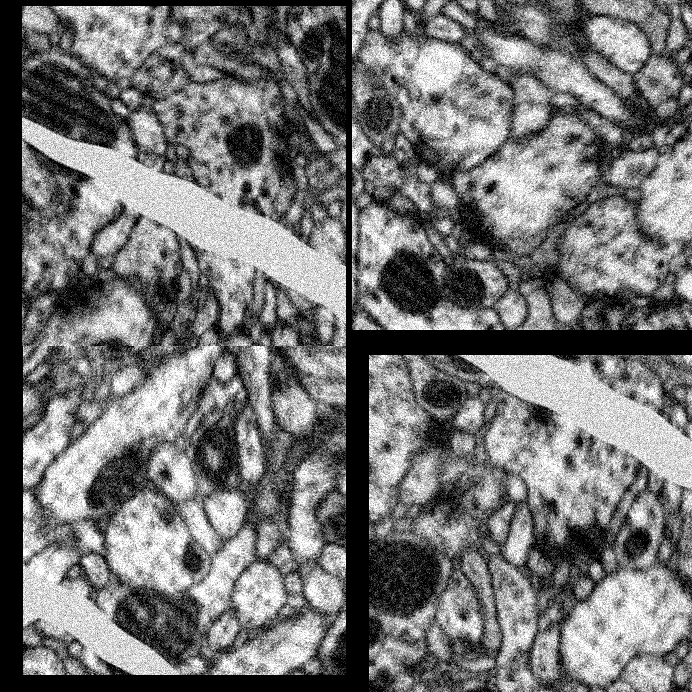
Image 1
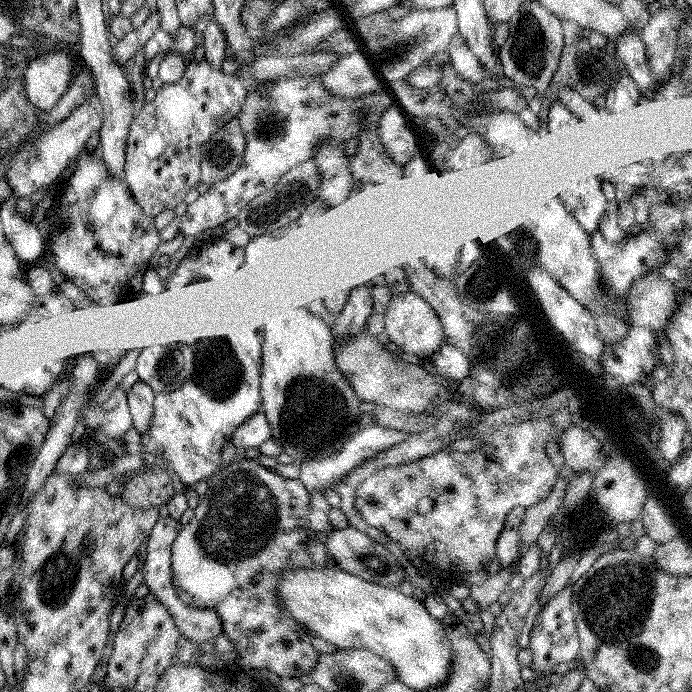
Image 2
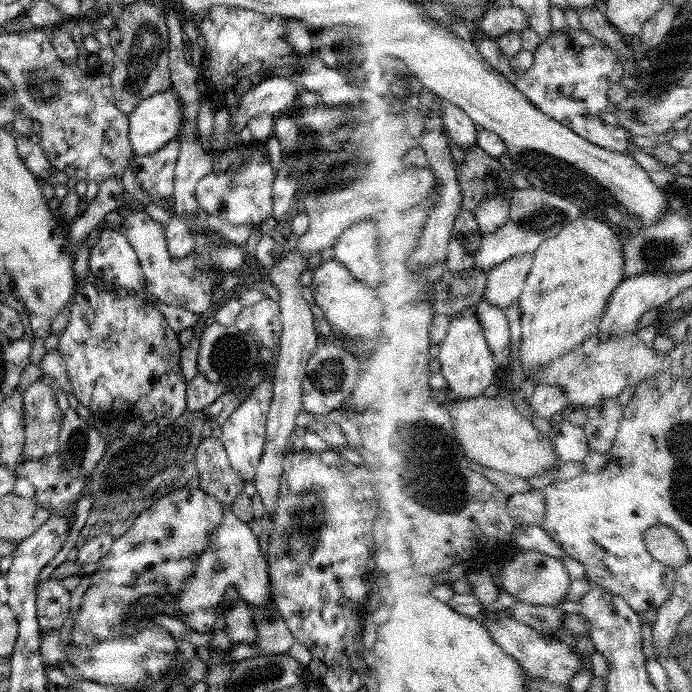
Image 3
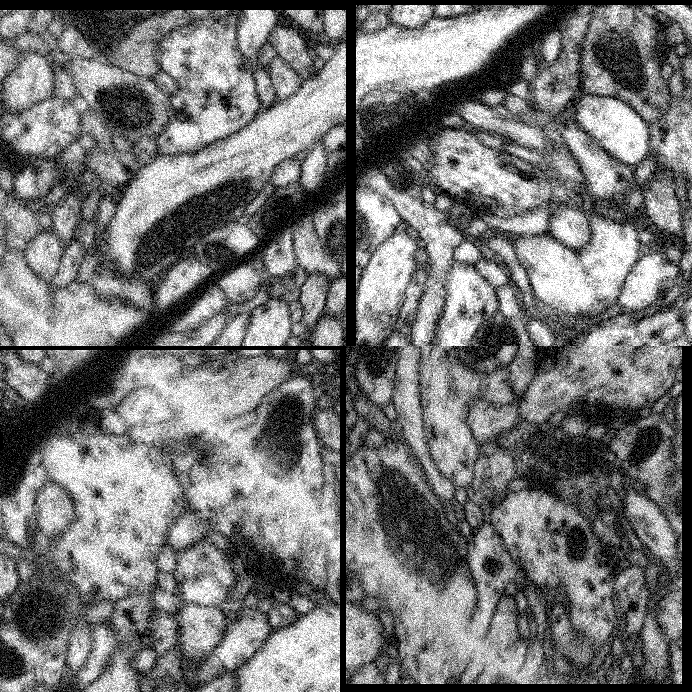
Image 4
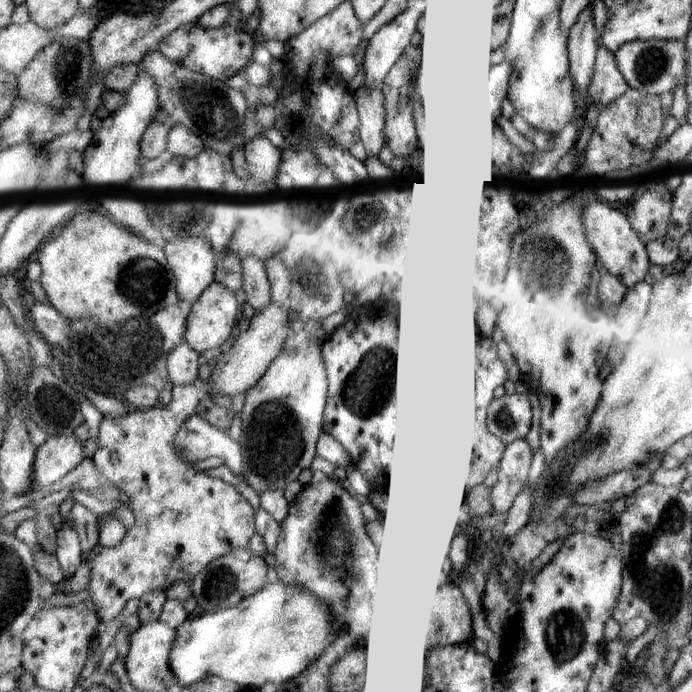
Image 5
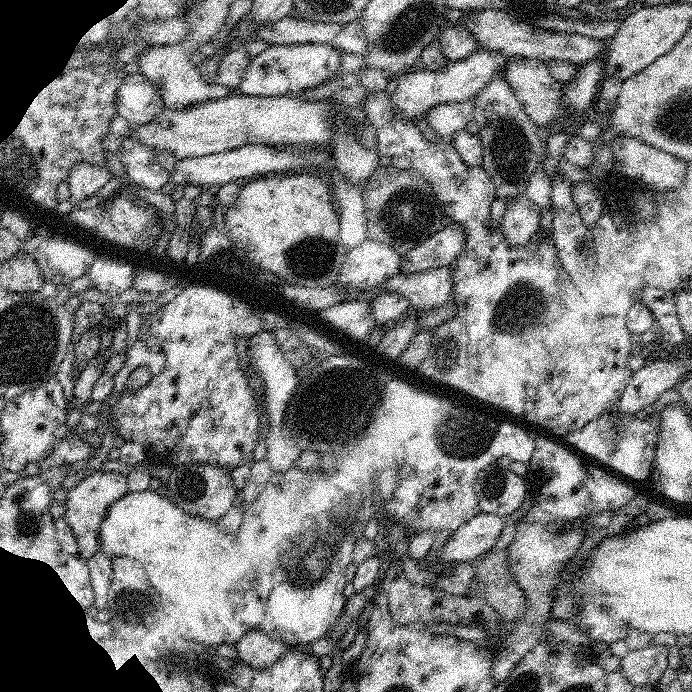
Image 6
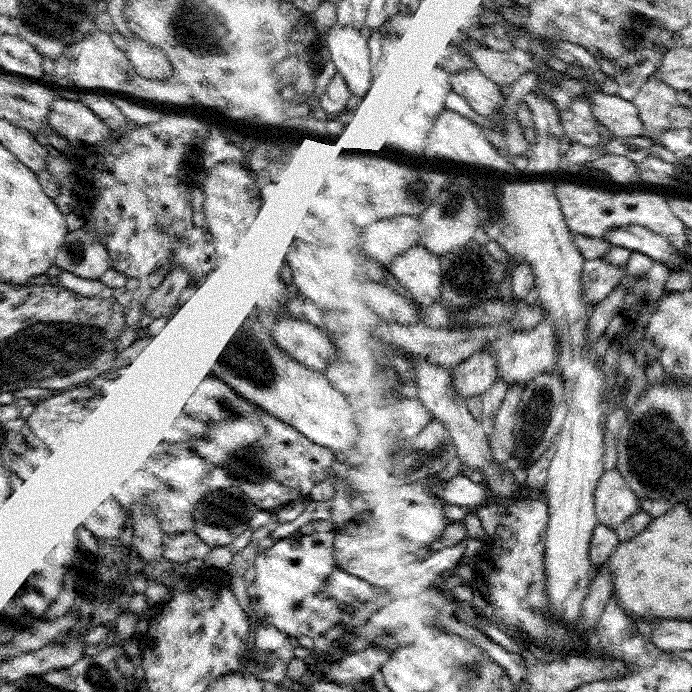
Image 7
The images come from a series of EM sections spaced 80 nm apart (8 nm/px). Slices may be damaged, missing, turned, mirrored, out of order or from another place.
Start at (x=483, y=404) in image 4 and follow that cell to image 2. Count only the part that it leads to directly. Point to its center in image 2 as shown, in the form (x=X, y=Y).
(x=113, y=419)

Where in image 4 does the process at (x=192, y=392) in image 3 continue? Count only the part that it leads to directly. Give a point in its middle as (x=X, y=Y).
(x=452, y=444)

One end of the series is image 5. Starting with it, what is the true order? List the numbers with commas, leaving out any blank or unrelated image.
5, 6, 2, 1, 7, 4, 3

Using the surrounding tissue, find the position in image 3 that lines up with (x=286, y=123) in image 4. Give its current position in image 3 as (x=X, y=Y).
(x=496, y=100)

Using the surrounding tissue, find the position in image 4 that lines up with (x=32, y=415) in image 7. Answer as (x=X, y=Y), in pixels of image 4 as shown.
(x=461, y=486)

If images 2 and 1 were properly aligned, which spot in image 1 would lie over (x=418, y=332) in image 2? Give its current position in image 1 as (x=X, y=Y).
(x=253, y=603)

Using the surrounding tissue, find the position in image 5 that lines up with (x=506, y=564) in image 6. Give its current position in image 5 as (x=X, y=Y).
(x=557, y=462)

